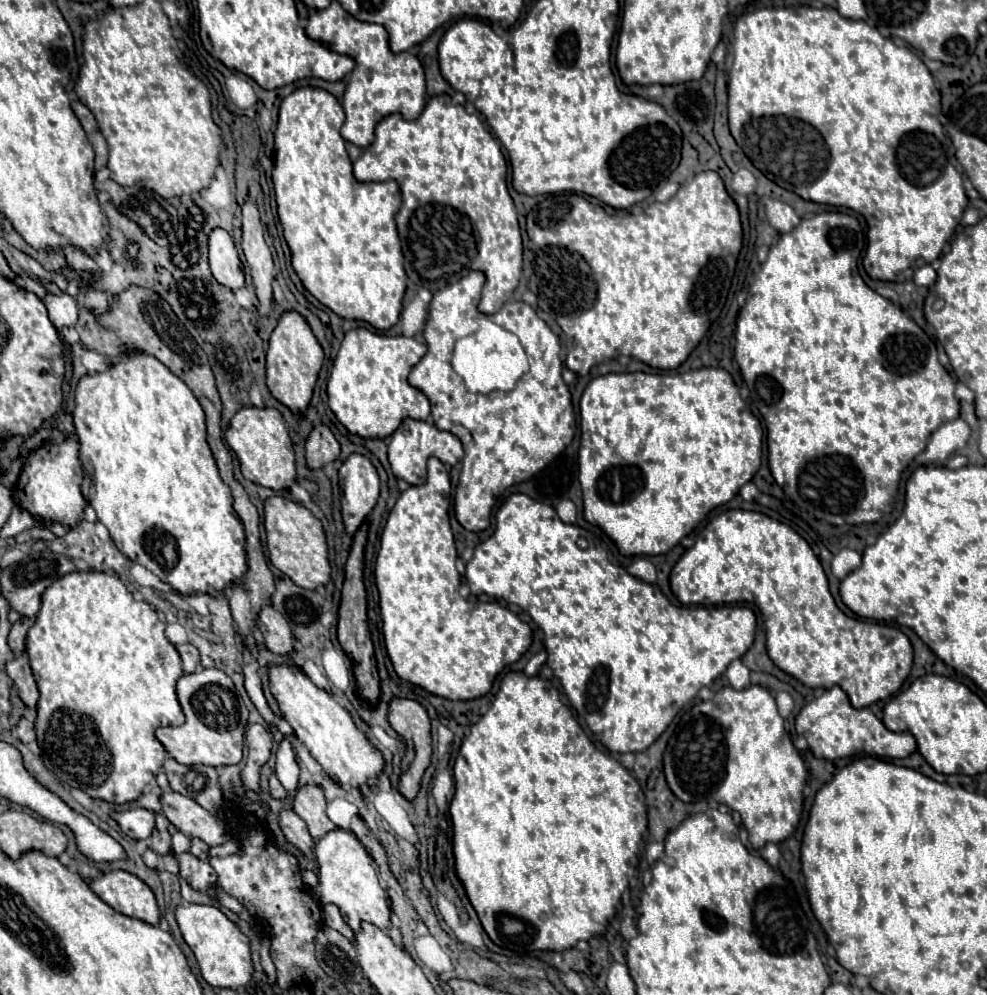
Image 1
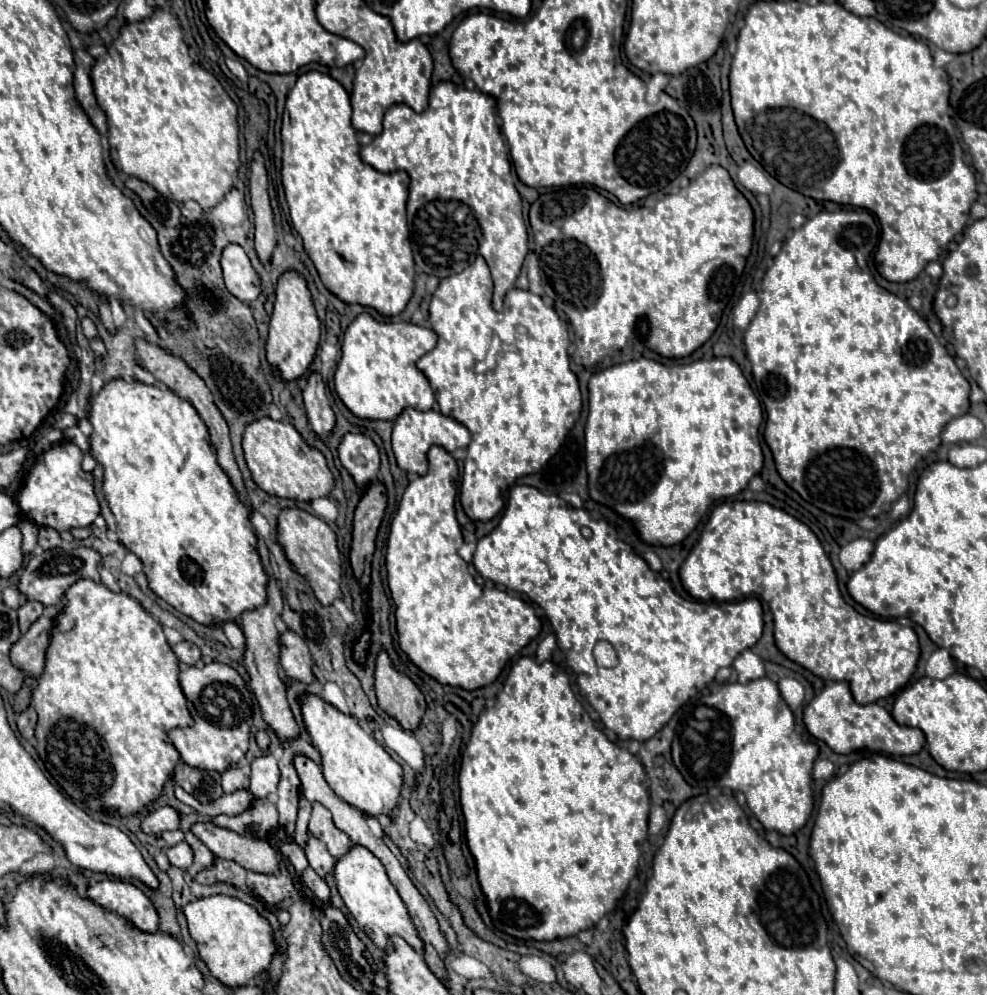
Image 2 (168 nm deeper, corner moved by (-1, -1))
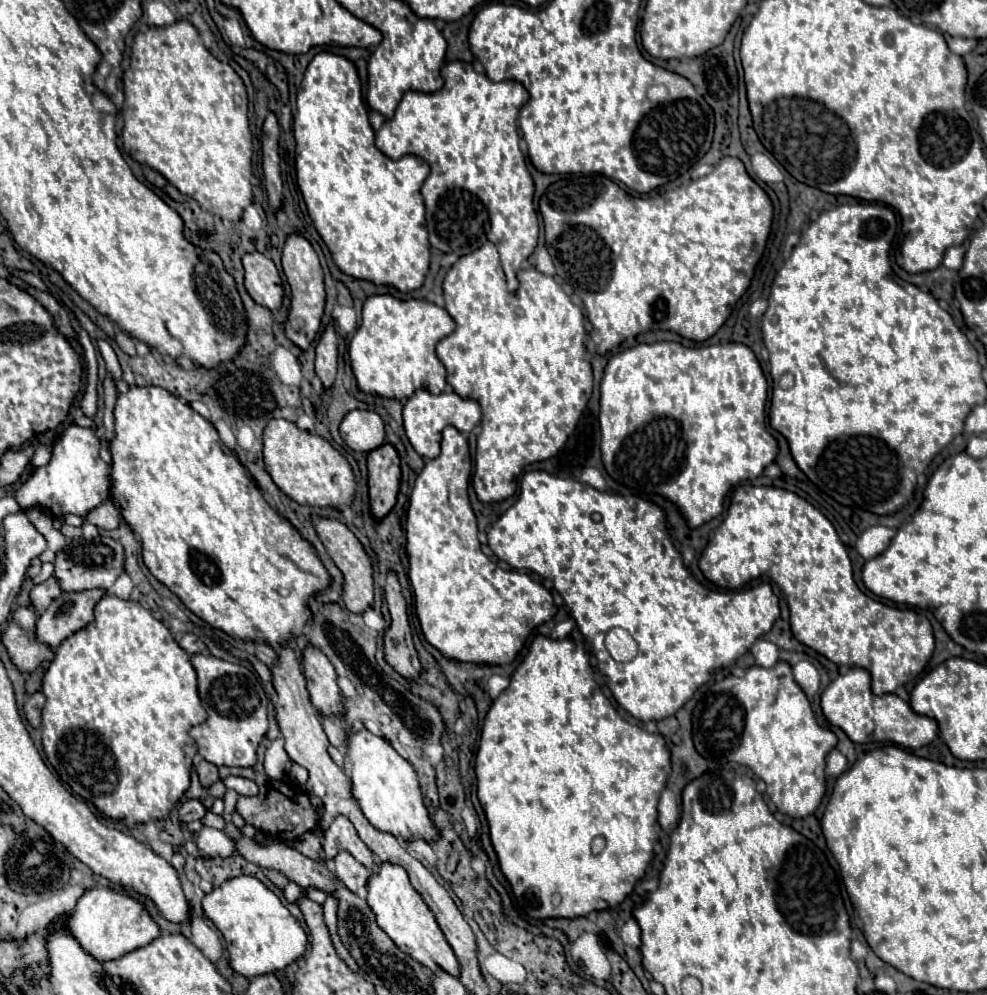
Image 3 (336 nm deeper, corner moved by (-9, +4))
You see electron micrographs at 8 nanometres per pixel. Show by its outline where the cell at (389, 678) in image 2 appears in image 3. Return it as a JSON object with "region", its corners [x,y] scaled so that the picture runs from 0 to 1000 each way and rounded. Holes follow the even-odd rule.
{"region":[[[393,576],[389,596],[391,596],[395,622],[397,622],[395,630],[389,636],[391,666],[407,680],[421,684],[428,678],[428,668],[417,648],[417,636],[415,636],[413,620],[411,620],[411,604],[407,600],[407,592],[399,576]]]}

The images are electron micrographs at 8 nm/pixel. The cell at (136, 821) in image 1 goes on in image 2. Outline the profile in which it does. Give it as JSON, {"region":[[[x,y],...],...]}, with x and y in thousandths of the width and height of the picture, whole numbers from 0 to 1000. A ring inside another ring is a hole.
{"region":[[[174,810],[160,812],[144,824],[144,834],[150,838],[164,838],[168,834],[180,834],[180,832],[182,832],[182,818]]]}

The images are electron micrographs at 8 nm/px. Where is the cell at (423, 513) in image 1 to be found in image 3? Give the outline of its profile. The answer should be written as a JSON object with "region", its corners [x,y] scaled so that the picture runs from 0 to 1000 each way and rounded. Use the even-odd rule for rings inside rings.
{"region":[[[452,429],[448,433],[446,457],[438,463],[432,463],[428,475],[421,479],[415,497],[411,516],[411,558],[415,566],[413,582],[419,592],[426,632],[438,650],[442,650],[450,660],[458,664],[482,668],[515,668],[531,650],[535,638],[545,628],[559,622],[561,606],[557,594],[549,586],[543,586],[535,576],[513,576],[486,554],[482,520],[474,504],[476,473],[478,463],[472,441],[460,429]]]}

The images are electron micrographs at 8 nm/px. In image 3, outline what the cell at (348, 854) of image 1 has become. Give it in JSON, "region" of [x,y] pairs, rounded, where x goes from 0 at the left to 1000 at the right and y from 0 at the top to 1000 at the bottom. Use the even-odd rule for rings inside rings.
{"region":[[[391,865],[385,867],[383,875],[377,875],[371,885],[371,906],[381,920],[383,932],[401,948],[401,952],[405,956],[409,956],[411,960],[426,966],[428,970],[432,970],[438,976],[442,972],[448,972],[452,978],[464,982],[466,972],[464,972],[458,952],[452,948],[438,916],[432,912],[428,902],[415,889],[413,879],[407,871],[403,871],[399,867],[391,867]]]}

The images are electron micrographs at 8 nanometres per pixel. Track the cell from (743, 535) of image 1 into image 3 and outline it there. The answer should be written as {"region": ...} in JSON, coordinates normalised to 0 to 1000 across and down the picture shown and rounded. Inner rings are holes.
{"region":[[[762,487],[746,489],[736,514],[736,522],[729,526],[723,540],[711,554],[707,570],[719,586],[738,594],[752,592],[766,582],[784,584],[796,598],[802,638],[847,668],[877,672],[883,678],[886,698],[906,696],[908,690],[922,686],[936,674],[940,662],[944,660],[946,638],[942,624],[924,612],[900,610],[898,606],[875,598],[863,582],[861,560],[843,526],[819,504],[800,493]]]}

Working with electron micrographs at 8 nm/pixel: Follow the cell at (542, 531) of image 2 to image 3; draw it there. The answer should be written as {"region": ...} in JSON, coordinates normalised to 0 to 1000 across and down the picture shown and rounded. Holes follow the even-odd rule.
{"region":[[[551,473],[531,475],[525,504],[494,534],[494,550],[507,564],[515,566],[517,572],[543,576],[561,586],[561,592],[578,612],[588,636],[600,650],[606,674],[614,678],[614,688],[624,707],[646,725],[671,725],[683,719],[721,676],[750,662],[790,620],[788,600],[778,586],[744,596],[727,596],[711,590],[695,574],[689,556],[677,540],[673,516],[663,506],[648,499],[608,495],[598,487],[590,487],[582,481],[567,481]],[[600,516],[608,516],[610,524],[602,526],[598,522]],[[620,630],[630,630],[644,642],[646,658],[638,666],[624,666],[616,658],[612,638]]]}

